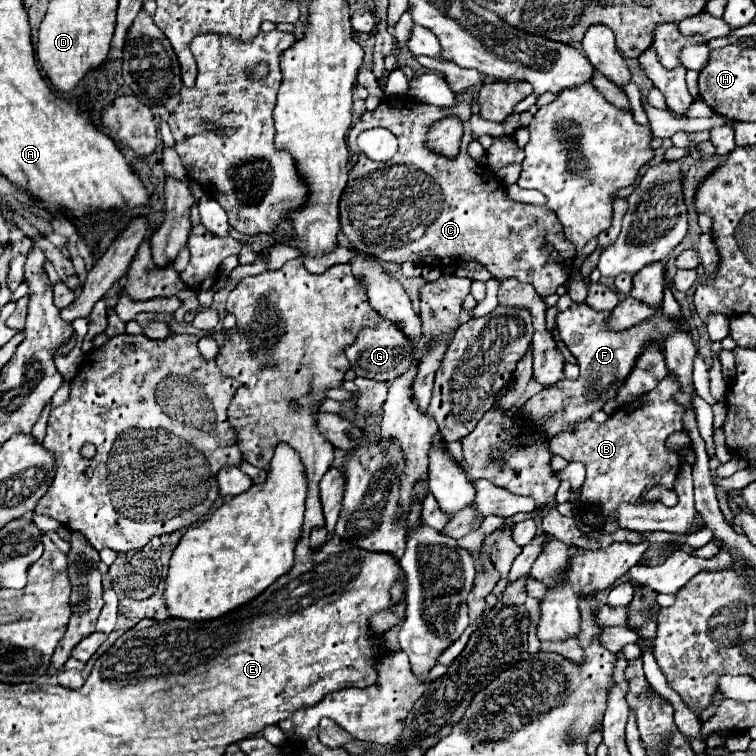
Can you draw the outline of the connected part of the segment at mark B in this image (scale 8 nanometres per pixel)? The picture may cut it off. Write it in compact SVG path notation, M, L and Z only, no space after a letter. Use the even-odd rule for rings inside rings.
M666 376L652 392L614 412L606 424L586 420L550 440L550 450L554 454L572 462L582 462L586 466L586 482L580 494L580 502L588 510L600 512L606 518L602 528L604 532L614 532L618 528L610 514L622 502L642 502L640 494L652 486L674 486L674 480L680 472L680 460L676 452L666 450L664 442L668 434L684 430L684 408L674 402L678 390L680 386L676 378Z

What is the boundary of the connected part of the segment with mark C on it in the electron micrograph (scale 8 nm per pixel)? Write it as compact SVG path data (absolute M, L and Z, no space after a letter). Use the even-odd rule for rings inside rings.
M472 86L456 96L454 108L422 104L408 96L384 98L376 110L366 112L354 124L348 138L382 126L398 138L400 146L386 162L360 156L354 164L340 198L342 232L354 250L384 262L456 268L460 262L476 260L498 280L516 278L532 284L540 296L556 294L556 288L568 280L568 266L576 258L574 246L566 240L562 224L558 224L550 208L510 200L498 178L490 176L490 170L482 172L480 164L470 158L466 152L474 140L468 126L470 98ZM448 114L458 114L466 126L460 154L454 160L438 156L424 146L432 122ZM550 248L558 250L560 260L550 256Z

